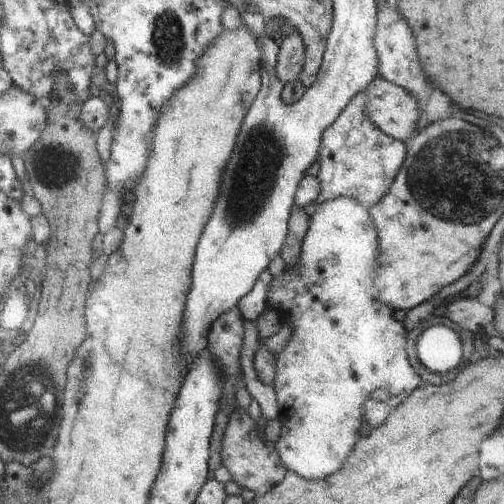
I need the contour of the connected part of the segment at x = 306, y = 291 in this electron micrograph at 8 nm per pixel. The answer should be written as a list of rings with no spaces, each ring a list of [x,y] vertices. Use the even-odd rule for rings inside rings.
[[[346,197],[320,203],[309,218],[300,264],[273,277],[268,292],[270,315],[278,308],[290,312],[288,320],[294,328],[288,345],[276,354],[273,387],[282,414],[279,420],[281,435],[275,446],[286,468],[294,474],[302,474],[302,478],[326,478],[342,466],[348,454],[353,453],[352,448],[356,448],[361,438],[360,426],[365,416],[366,396],[370,392],[388,390],[391,395],[405,398],[423,382],[408,362],[404,350],[406,328],[404,322],[394,316],[397,309],[382,299],[374,302],[374,280],[376,284],[380,274],[378,248],[380,242],[368,207]]]

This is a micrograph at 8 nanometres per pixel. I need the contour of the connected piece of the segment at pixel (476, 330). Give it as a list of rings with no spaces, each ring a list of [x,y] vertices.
[[[476,297],[458,298],[450,302],[446,315],[462,328],[473,332],[475,336],[501,336],[500,332],[494,328],[493,308],[480,303]]]

